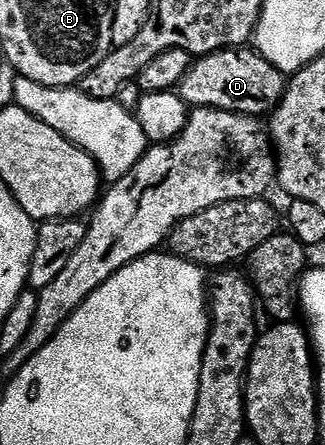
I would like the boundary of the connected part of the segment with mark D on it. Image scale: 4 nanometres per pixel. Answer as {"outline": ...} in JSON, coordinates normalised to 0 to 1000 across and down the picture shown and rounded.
{"outline":[[[757,101],[597,130],[594,151],[575,155],[563,173],[551,211],[560,227],[594,245],[646,240],[726,258],[815,263],[862,236],[880,193],[877,162],[834,146],[834,137],[775,103]]]}

